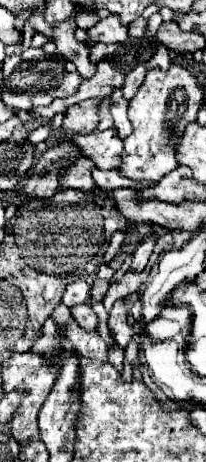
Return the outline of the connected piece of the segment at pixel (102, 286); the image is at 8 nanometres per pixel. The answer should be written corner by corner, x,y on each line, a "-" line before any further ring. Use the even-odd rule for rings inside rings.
93,280
93,286
91,286
91,302
101,302
105,292
109,288
109,282
107,280

